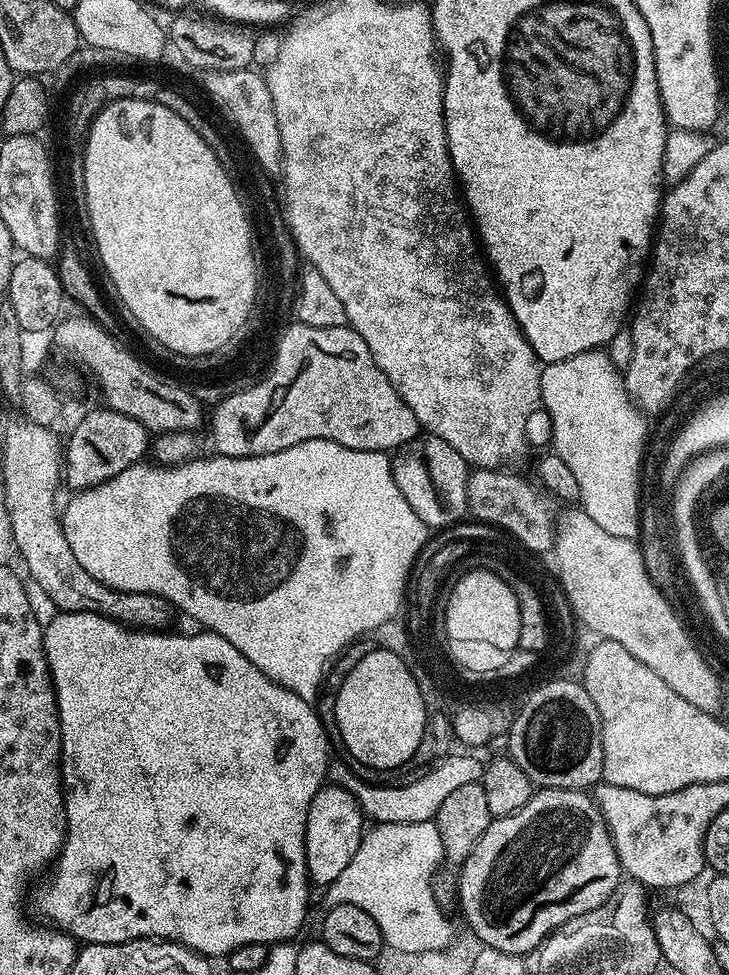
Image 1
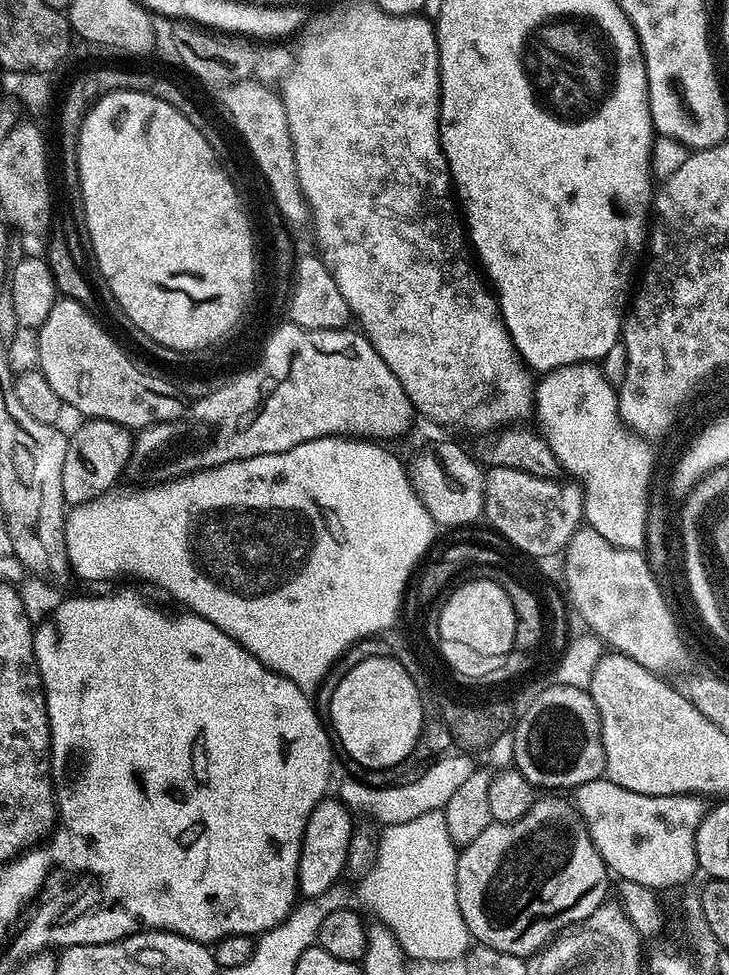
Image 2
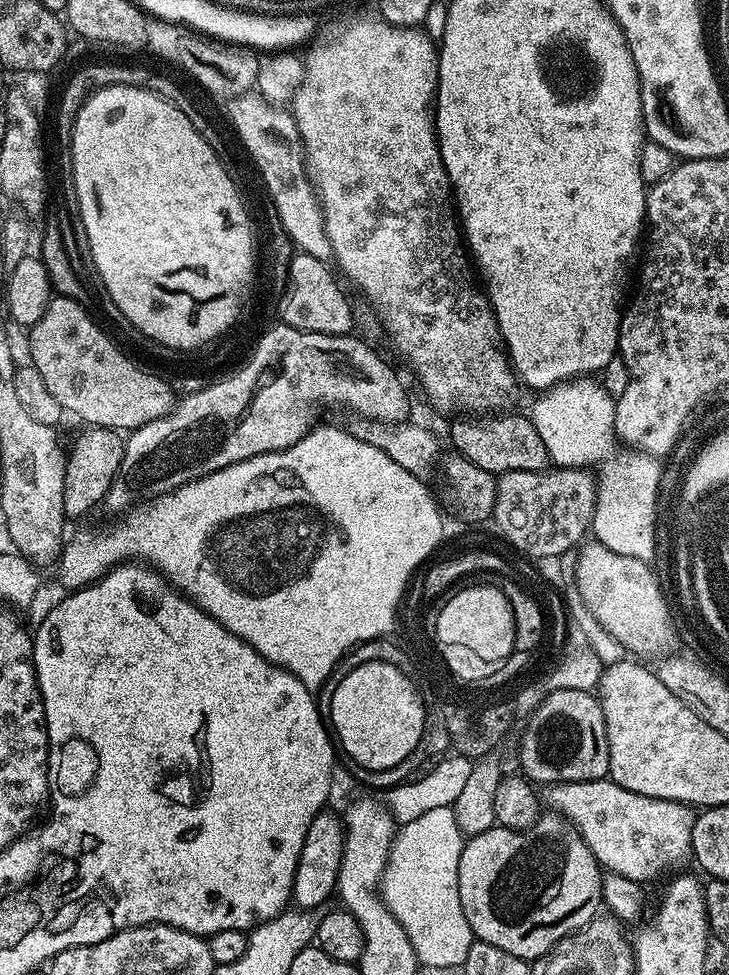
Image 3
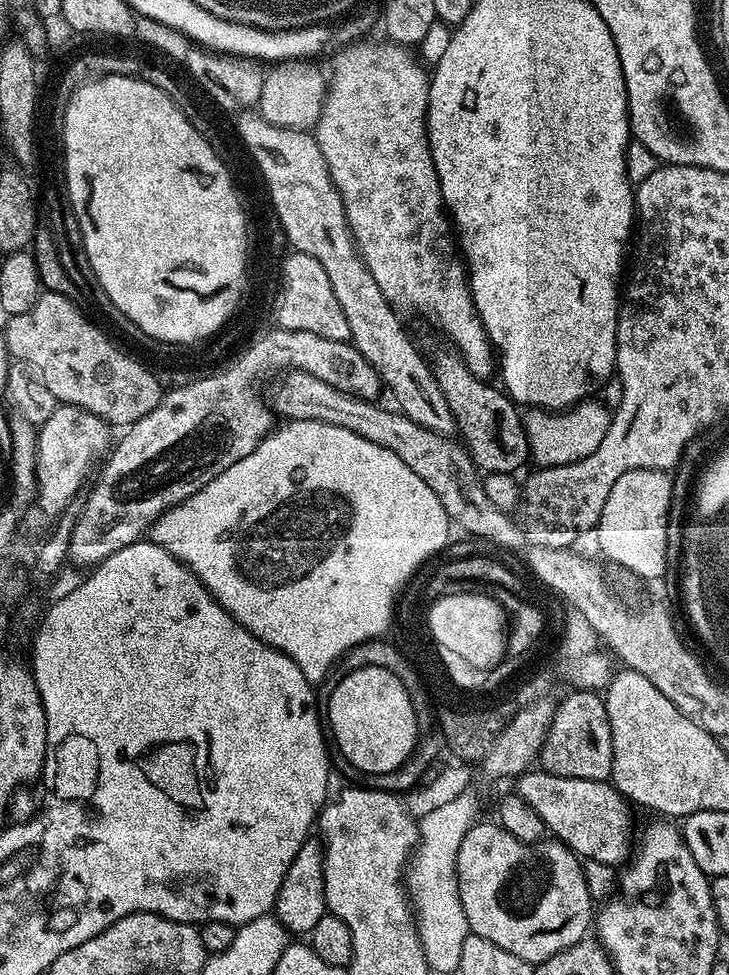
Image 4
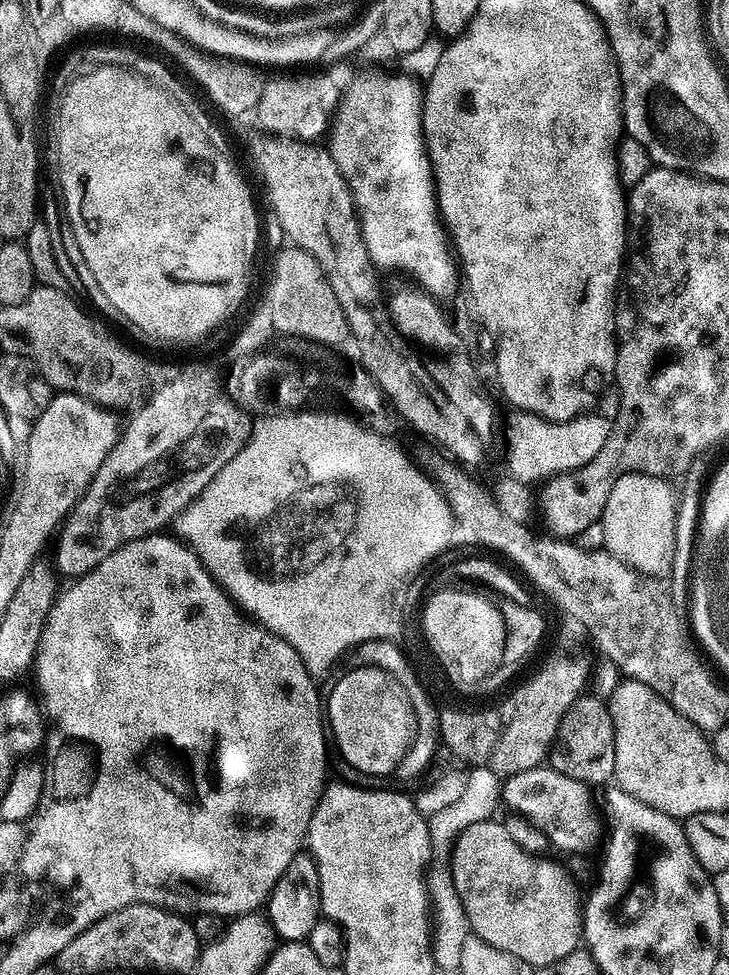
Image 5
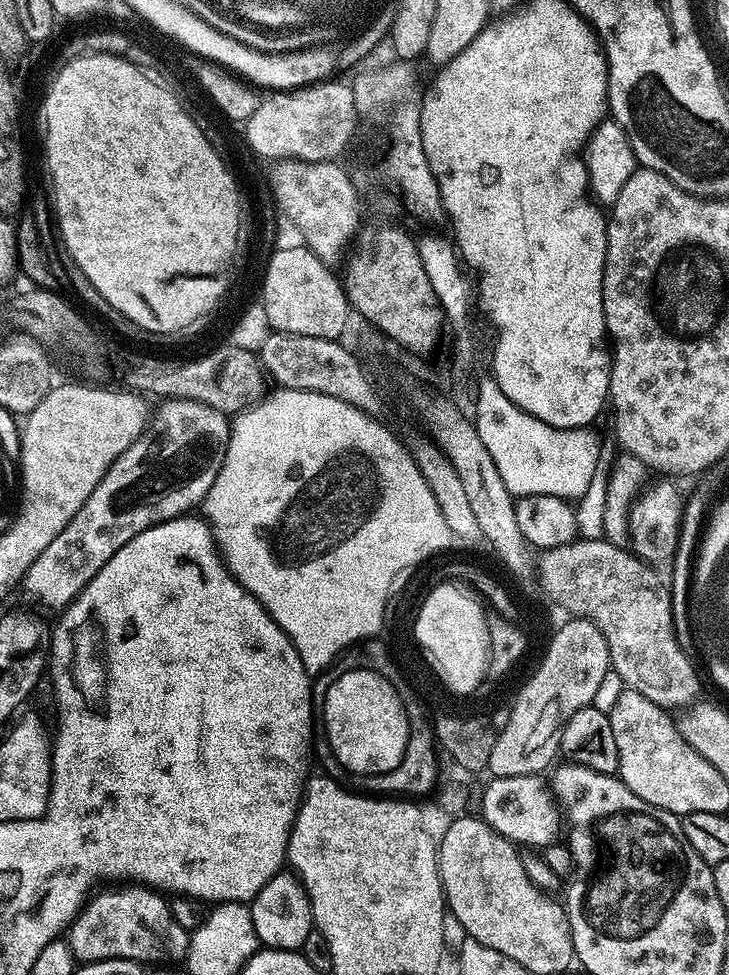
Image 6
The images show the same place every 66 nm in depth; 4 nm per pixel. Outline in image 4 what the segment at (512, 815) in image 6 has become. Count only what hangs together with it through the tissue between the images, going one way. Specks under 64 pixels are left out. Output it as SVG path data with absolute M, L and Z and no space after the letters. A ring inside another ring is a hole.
M529 770L515 781L515 795L522 798L542 818L545 829L567 848L581 858L592 857L600 863L615 865L624 844L624 812L620 809L622 797L611 783L602 780L583 780L582 778L562 778L543 770Z

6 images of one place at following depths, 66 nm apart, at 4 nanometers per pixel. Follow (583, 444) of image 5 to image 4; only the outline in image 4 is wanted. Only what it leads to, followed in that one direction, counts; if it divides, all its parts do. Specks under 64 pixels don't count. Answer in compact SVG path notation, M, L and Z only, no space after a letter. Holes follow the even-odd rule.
M589 398L567 410L532 410L523 417L524 433L528 436L528 451L537 465L553 468L559 464L573 464L586 458L600 445L608 429L609 409Z

